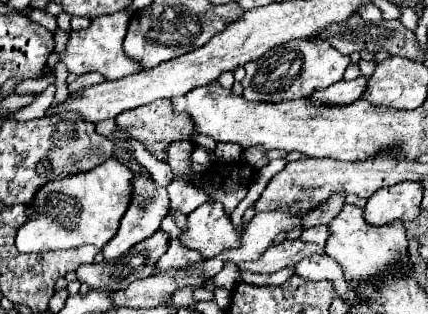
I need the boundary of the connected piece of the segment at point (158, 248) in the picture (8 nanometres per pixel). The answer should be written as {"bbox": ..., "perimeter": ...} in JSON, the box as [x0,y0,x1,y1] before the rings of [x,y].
{"bbox":[77,232,167,290],"perimeter":[[[155,232],[151,238],[135,244],[131,250],[127,250],[127,254],[119,256],[117,260],[79,266],[77,278],[91,288],[105,286],[111,290],[123,290],[135,280],[149,278],[153,274],[155,262],[165,254],[165,250],[167,236],[163,232]]]}

